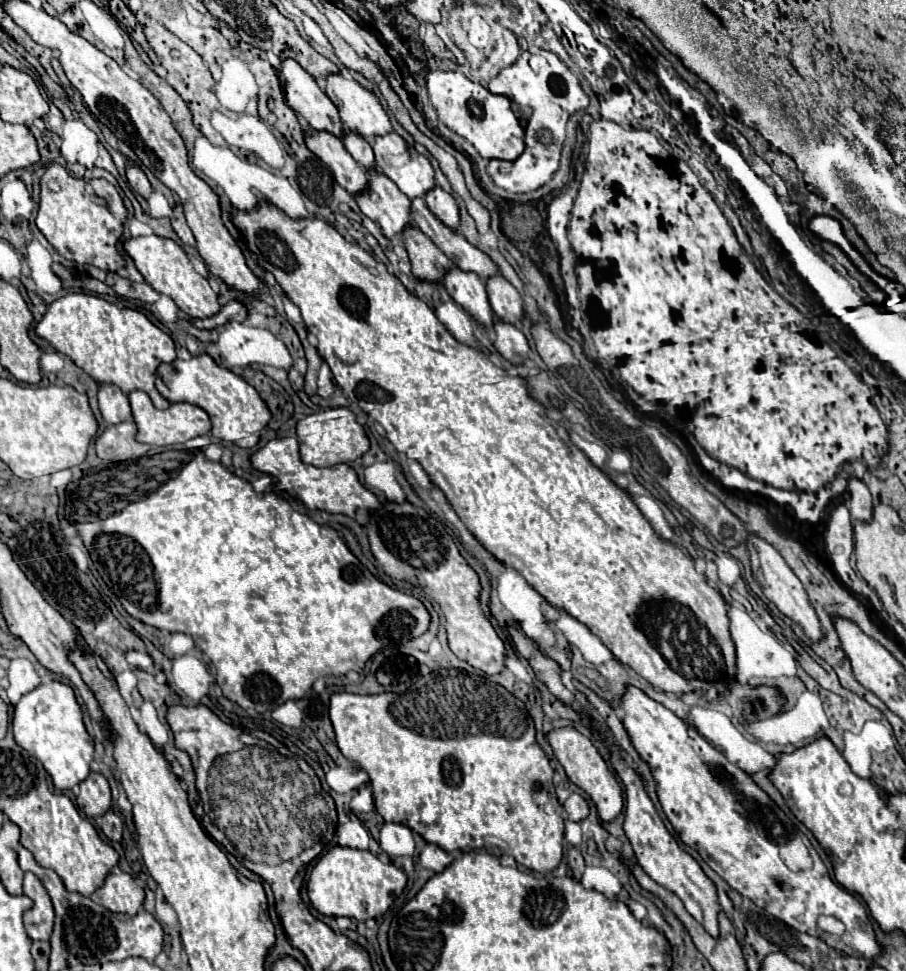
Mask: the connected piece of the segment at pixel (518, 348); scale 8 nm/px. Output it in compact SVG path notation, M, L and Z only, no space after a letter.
M496 320L494 332L496 332L494 346L498 348L498 352L508 362L512 362L512 364L524 364L528 360L528 352L530 352L528 340L526 340L526 336L516 326L506 324L502 320Z

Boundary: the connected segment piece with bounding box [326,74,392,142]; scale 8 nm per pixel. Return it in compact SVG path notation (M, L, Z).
M340 74L328 76L326 96L334 102L346 130L352 134L372 142L376 136L386 136L392 132L392 124L376 96L352 78Z

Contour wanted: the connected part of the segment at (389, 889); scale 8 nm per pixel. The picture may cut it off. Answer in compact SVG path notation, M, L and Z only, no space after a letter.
M344 846L330 848L312 868L308 878L308 898L312 906L324 916L348 916L354 920L368 920L384 914L394 898L404 890L406 874L394 864L382 864L368 850L354 850Z

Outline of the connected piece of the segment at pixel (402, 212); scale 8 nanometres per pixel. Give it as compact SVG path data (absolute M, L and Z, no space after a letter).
M370 170L368 176L368 190L356 196L360 210L380 224L386 238L402 236L402 230L414 224L410 218L410 198L406 198L406 194L402 194L382 172Z

